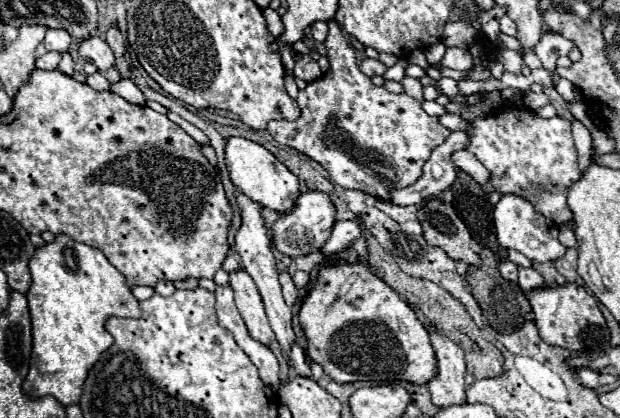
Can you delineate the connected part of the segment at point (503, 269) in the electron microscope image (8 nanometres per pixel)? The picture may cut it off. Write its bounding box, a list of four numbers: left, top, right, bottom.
[498,260,518,282]

